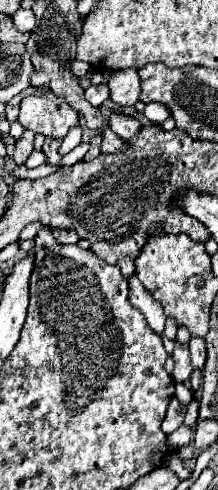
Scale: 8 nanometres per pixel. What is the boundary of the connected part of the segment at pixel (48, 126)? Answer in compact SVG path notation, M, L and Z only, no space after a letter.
M46 90L40 96L24 96L20 102L18 122L36 134L64 138L68 134L68 128L74 128L78 120L80 114L52 90Z

